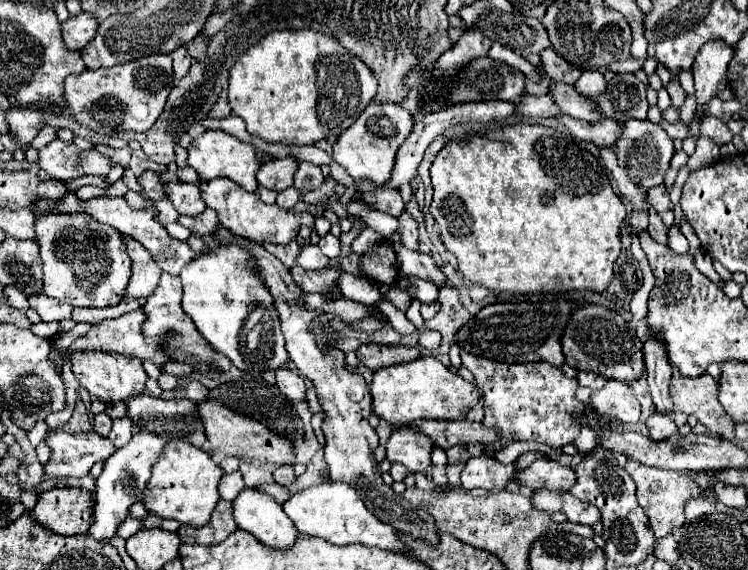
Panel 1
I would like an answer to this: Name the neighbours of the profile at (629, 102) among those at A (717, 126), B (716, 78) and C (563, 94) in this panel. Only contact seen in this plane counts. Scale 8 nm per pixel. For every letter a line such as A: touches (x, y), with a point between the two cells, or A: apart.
A: apart
B: apart
C: touches (595, 106)

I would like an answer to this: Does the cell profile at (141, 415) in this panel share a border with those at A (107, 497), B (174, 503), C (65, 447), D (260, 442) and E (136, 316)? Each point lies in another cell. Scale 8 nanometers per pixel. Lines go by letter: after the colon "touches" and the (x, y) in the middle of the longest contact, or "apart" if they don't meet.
A: touches (156, 433)
B: touches (187, 442)
C: apart
D: touches (201, 423)
E: apart

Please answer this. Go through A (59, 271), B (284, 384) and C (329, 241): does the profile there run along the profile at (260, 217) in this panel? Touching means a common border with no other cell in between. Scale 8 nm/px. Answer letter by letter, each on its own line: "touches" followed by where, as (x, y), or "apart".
A: apart
B: apart
C: apart

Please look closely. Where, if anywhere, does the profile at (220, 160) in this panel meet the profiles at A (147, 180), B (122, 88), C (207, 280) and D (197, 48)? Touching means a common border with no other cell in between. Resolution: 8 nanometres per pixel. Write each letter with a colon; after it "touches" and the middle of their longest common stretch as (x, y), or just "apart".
A: apart
B: apart
C: apart
D: apart

